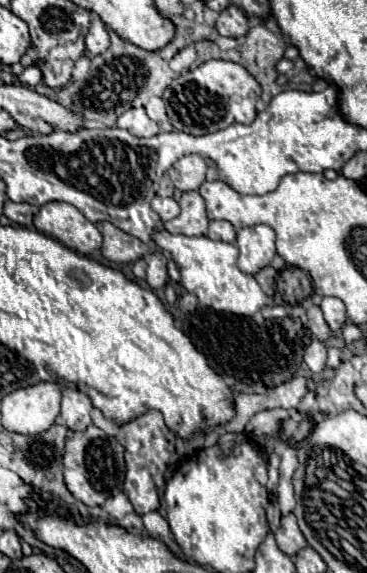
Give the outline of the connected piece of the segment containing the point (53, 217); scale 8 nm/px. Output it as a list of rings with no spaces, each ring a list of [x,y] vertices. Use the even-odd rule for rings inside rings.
[[[45,203],[33,217],[33,223],[41,233],[61,241],[65,247],[81,255],[97,251],[103,241],[95,223],[87,221],[83,213],[69,203]]]

